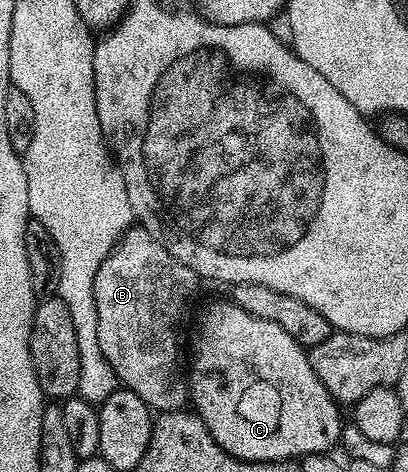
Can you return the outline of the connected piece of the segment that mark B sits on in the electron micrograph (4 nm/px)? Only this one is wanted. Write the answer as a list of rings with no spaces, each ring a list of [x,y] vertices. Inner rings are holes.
[[[135,225],[130,230],[124,232],[121,239],[114,246],[110,256],[104,261],[104,265],[100,265],[100,269],[96,273],[96,285],[94,286],[94,296],[96,297],[96,337],[100,337],[100,353],[104,353],[104,357],[108,361],[108,365],[114,370],[114,375],[119,384],[125,390],[136,393],[136,397],[140,397],[155,412],[163,411],[180,411],[187,406],[188,403],[188,383],[184,378],[184,371],[178,368],[178,358],[182,355],[182,322],[186,319],[186,314],[190,311],[190,306],[194,303],[194,298],[198,295],[198,283],[200,284],[200,276],[192,269],[188,269],[188,265],[184,265],[180,261],[176,261],[176,257],[172,257],[172,253],[168,253],[168,249],[164,249],[164,245],[160,245],[160,241],[156,241],[156,237],[152,237],[152,233],[148,233],[140,225]]]

